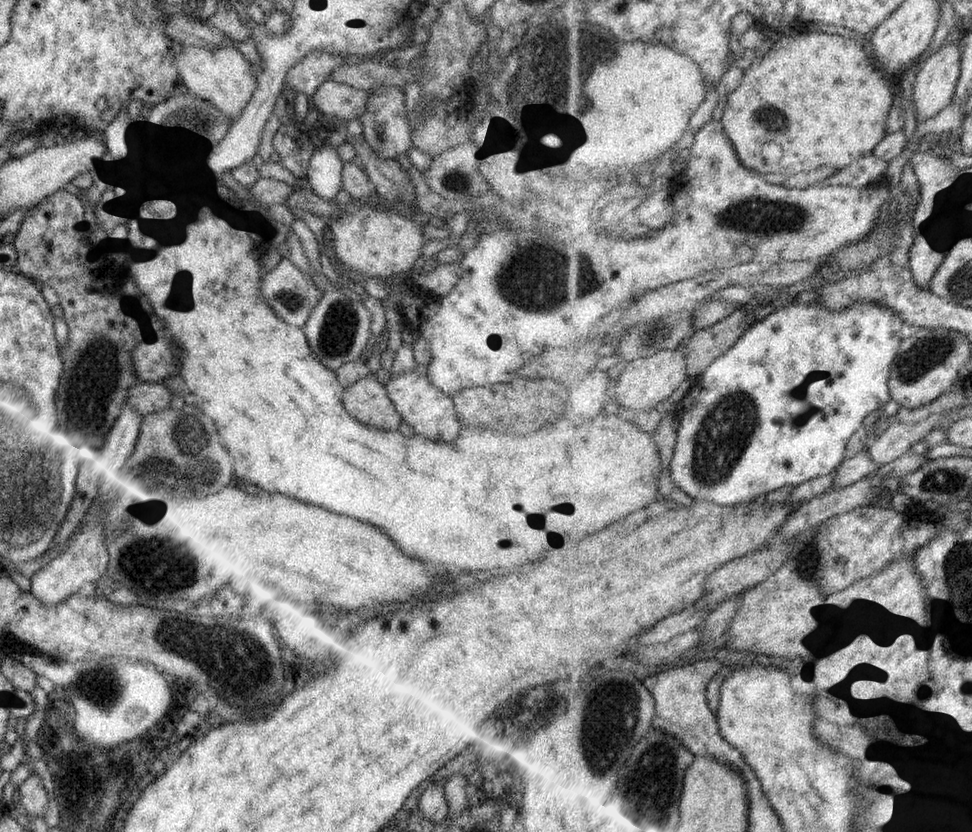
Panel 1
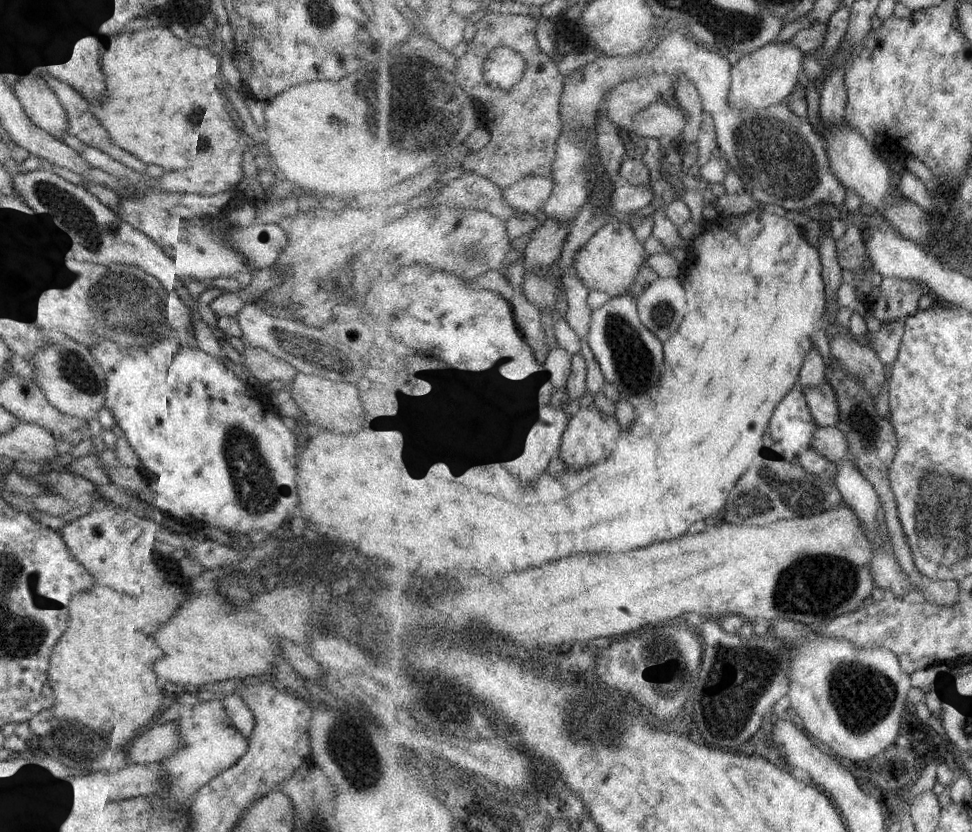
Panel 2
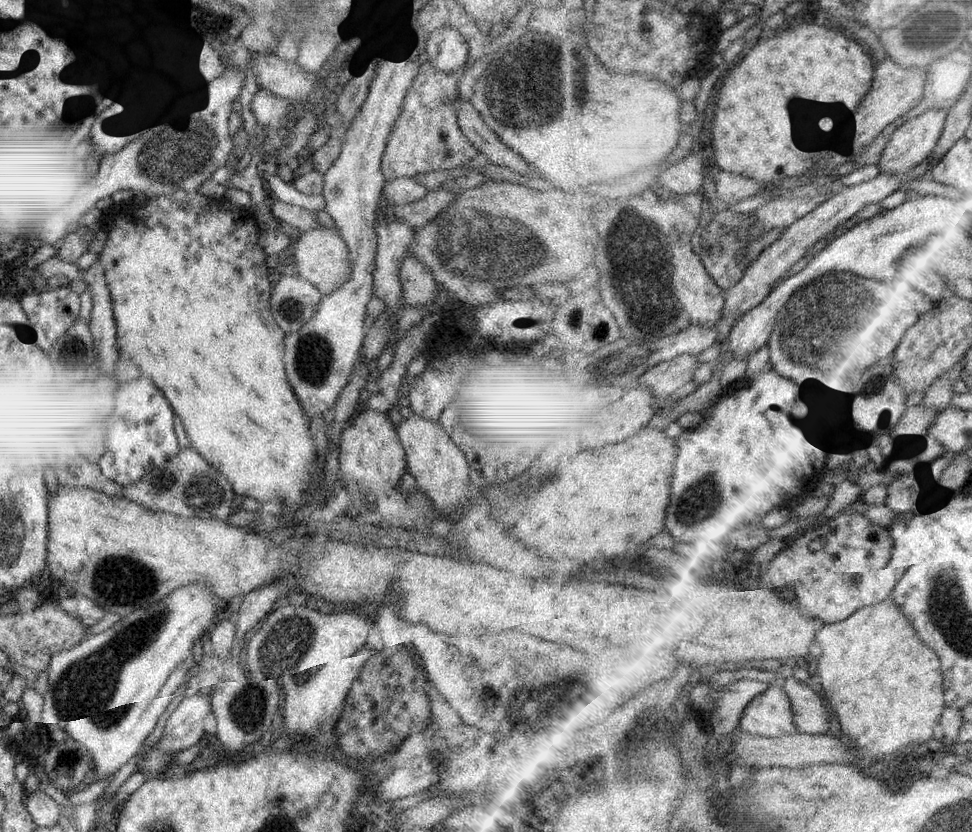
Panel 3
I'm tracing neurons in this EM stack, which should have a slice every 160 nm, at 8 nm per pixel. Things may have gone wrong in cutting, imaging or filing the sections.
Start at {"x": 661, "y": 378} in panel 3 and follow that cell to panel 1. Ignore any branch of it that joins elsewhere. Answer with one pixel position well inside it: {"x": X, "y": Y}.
{"x": 705, "y": 346}

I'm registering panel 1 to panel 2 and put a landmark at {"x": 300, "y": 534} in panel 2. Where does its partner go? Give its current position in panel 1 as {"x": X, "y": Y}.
{"x": 673, "y": 526}

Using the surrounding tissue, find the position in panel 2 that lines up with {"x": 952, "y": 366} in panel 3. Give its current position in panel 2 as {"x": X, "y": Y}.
{"x": 18, "y": 362}

